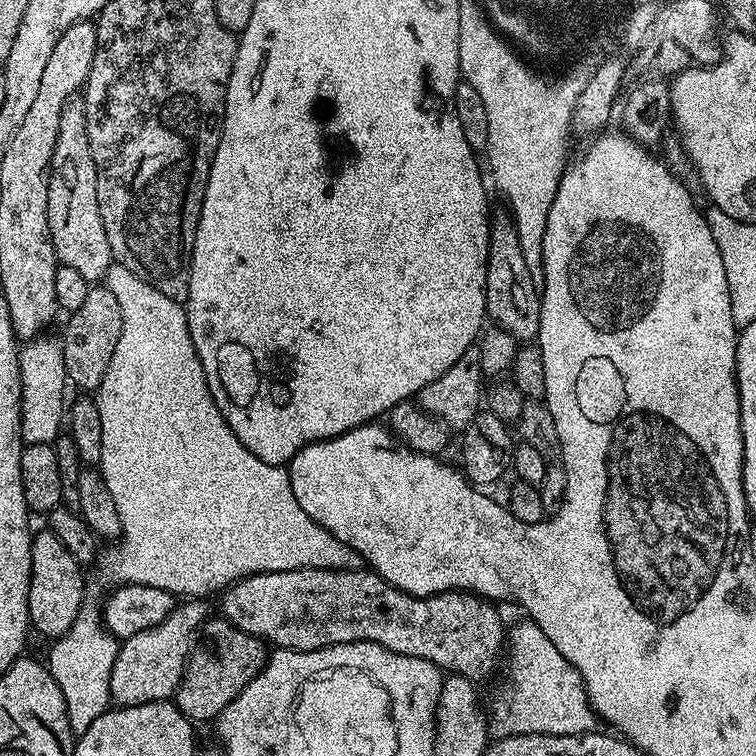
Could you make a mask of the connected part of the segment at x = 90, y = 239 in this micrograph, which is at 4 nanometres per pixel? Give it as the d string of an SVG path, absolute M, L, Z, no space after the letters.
M80 98L70 99L66 106L62 106L62 119L58 122L58 142L54 142L52 166L48 173L48 221L57 261L78 270L78 274L82 274L82 278L89 282L103 281L114 257L106 238L106 226L102 226L102 214L98 210L96 163L94 154L90 154L90 138L86 138L86 110L84 101Z

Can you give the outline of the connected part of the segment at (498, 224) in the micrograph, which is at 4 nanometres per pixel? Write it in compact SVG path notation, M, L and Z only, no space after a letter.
M493 215L488 229L488 265L486 266L486 306L487 319L518 342L532 342L540 334L540 293L534 286L534 277L526 267L526 257L518 242L518 230L511 215Z

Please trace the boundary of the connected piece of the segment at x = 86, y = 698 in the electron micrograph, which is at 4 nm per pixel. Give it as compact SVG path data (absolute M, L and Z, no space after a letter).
M92 598L85 599L78 610L78 618L74 618L74 626L51 641L46 653L46 667L54 682L58 682L62 698L66 698L66 718L70 718L73 733L90 730L94 718L109 711L112 699L110 676L119 650L120 644L105 625L101 601Z

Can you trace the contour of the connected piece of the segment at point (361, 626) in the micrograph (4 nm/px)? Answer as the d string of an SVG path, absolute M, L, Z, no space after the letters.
M299 568L285 572L263 572L228 585L220 598L223 619L229 620L235 628L276 648L293 648L296 652L369 640L391 652L426 658L445 673L481 682L491 678L496 659L499 656L501 659L506 648L506 624L504 628L504 620L496 609L499 607L485 597L463 590L440 592L437 596L411 596L387 584L371 570Z

